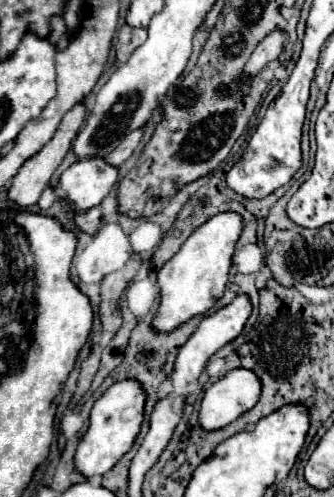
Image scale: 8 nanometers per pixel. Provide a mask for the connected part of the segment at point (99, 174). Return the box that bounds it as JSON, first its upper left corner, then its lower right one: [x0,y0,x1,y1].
[59,158,117,212]

